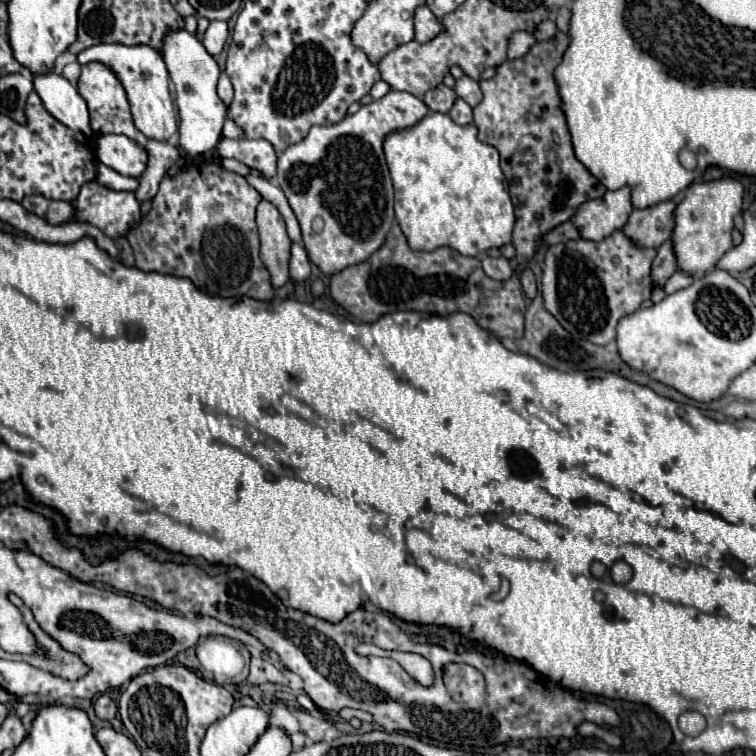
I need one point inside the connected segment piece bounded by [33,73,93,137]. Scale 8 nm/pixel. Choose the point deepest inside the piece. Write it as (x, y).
(61, 99)

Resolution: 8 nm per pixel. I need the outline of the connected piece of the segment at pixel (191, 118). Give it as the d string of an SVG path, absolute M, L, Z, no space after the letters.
M177 29L177 33L165 33L165 45L161 47L163 61L169 69L169 77L175 85L175 99L181 115L181 149L189 157L197 157L209 149L215 149L223 121L227 119L227 105L217 97L217 79L219 67L215 59L205 51L201 41L185 29Z

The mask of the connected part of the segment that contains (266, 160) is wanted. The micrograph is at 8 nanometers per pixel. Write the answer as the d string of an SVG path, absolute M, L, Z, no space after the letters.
M221 139L217 151L221 157L233 157L263 173L265 179L273 179L277 173L277 151L265 139Z

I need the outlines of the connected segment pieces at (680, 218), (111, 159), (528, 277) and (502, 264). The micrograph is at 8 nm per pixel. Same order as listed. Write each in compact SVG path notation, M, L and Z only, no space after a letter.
M723 177L705 183L691 183L685 197L677 203L673 211L673 253L677 259L677 269L695 277L717 265L723 253L733 245L733 217L743 209L743 185L733 177Z
M101 135L97 141L97 159L127 177L141 177L149 155L125 135Z
M525 267L525 269L521 271L521 285L523 285L525 295L533 299L535 293L537 293L537 283L535 283L535 275L533 275L533 271L531 271L529 267Z
M483 257L481 263L483 263L485 273L495 281L505 281L505 279L509 279L513 275L511 263L505 257Z

